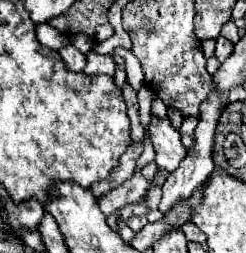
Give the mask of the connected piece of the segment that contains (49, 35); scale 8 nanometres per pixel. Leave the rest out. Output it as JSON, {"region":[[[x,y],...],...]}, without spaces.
{"region":[[[39,24],[37,26],[37,40],[43,46],[51,46],[53,50],[59,50],[63,44],[69,44],[69,38],[61,32],[57,32],[53,26],[49,24]]]}

